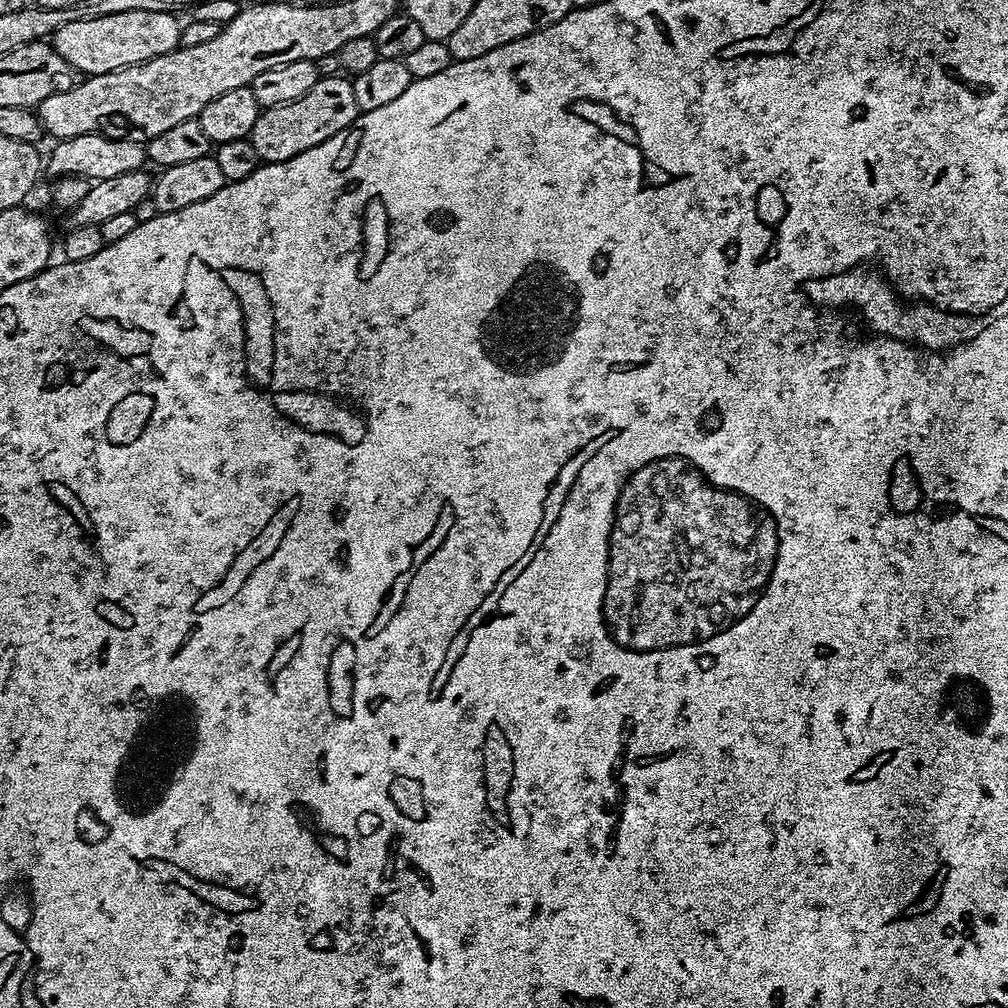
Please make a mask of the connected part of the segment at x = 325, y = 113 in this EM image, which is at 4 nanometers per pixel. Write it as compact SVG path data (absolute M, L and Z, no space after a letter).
M343 75L321 76L318 83L302 94L302 98L263 109L258 122L254 122L250 139L263 163L286 162L302 154L302 150L310 150L326 142L326 138L334 138L334 134L346 131L356 123L357 115L351 79Z

